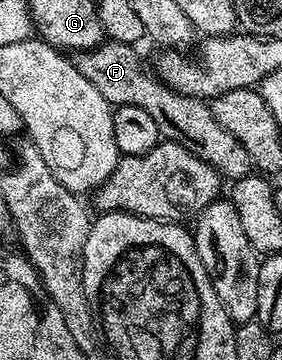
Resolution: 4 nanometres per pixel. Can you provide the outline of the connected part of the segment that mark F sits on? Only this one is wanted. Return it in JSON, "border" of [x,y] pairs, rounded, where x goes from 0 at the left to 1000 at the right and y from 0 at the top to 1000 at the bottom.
{"border":[[[372,114],[319,142],[266,144],[252,169],[401,300],[475,292],[475,303],[507,303],[543,331],[546,347],[560,347],[571,378],[592,394],[674,414],[688,436],[730,447],[730,458],[777,475],[798,500],[833,503],[897,483],[901,456],[887,425],[872,425],[858,392],[844,392],[830,369],[787,358],[787,347],[759,336],[748,294],[720,275],[691,275],[603,247],[550,206],[521,208],[482,156],[482,139],[465,119]]]}

